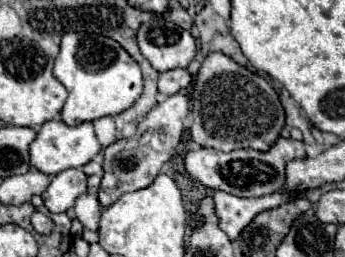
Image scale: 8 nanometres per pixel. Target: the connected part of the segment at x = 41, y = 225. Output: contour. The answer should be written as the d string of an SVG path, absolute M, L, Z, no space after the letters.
M34 212L32 214L32 226L34 226L34 230L38 232L38 234L44 234L44 236L48 236L50 232L52 232L52 228L54 228L54 222L46 216L46 214L42 214L42 212Z

